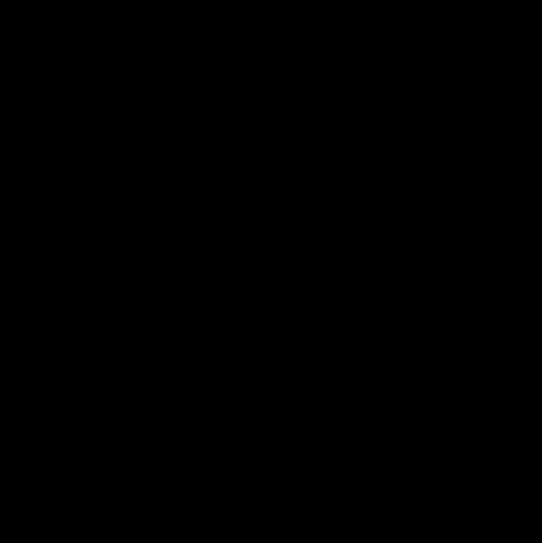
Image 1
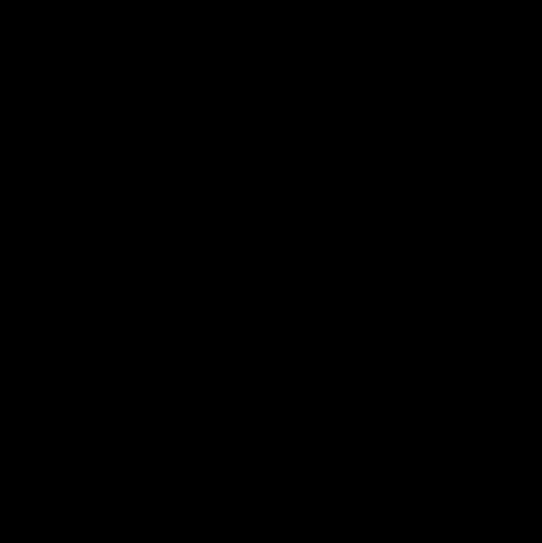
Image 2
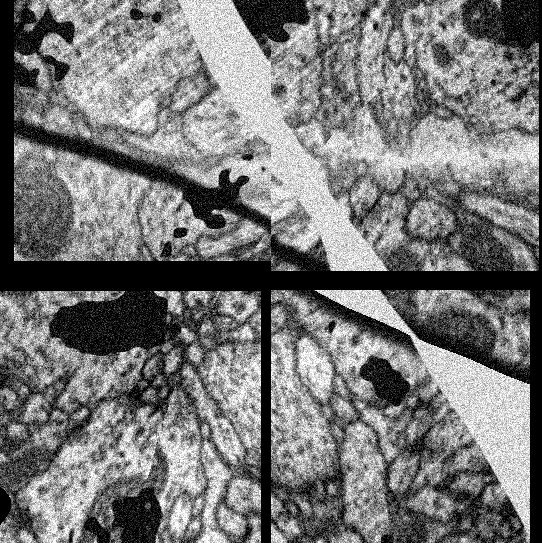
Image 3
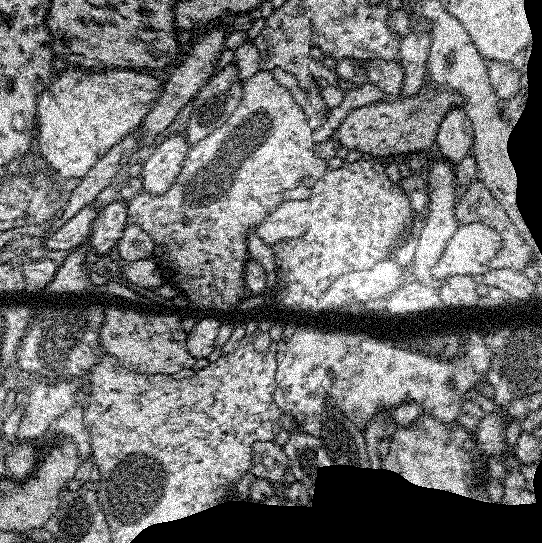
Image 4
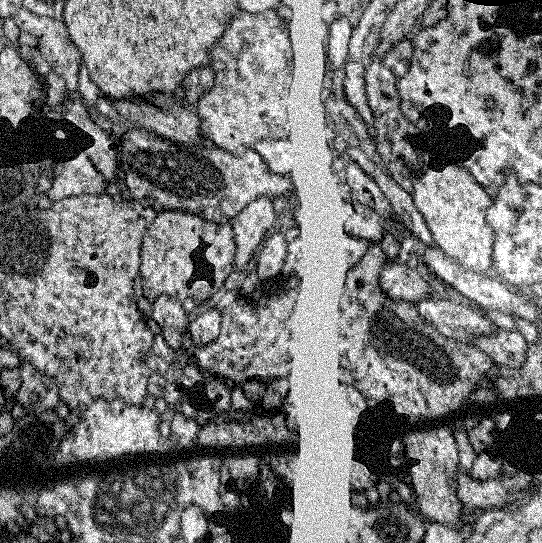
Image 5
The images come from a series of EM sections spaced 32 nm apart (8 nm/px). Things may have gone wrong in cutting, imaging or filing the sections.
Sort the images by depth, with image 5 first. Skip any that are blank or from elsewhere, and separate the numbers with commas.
5, 4, 3

